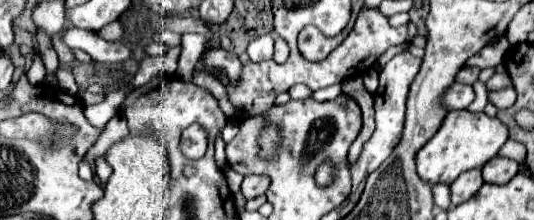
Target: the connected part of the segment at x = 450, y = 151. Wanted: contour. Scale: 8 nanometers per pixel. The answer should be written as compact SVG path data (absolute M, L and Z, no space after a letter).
M450 111L436 135L418 151L416 169L426 181L450 185L460 173L470 169L480 169L486 161L498 155L500 147L508 141L508 127L498 117L488 117L486 113L474 111Z

